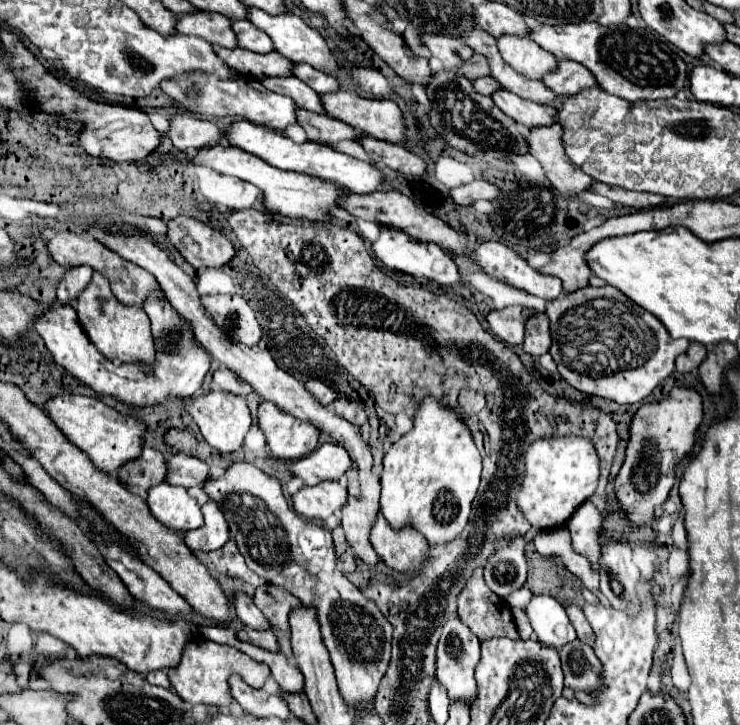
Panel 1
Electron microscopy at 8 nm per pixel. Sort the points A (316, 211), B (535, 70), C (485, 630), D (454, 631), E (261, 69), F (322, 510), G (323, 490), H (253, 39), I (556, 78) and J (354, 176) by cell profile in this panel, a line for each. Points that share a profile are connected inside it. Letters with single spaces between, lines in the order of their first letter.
A
B
C
D
E
F G
H
I
J

